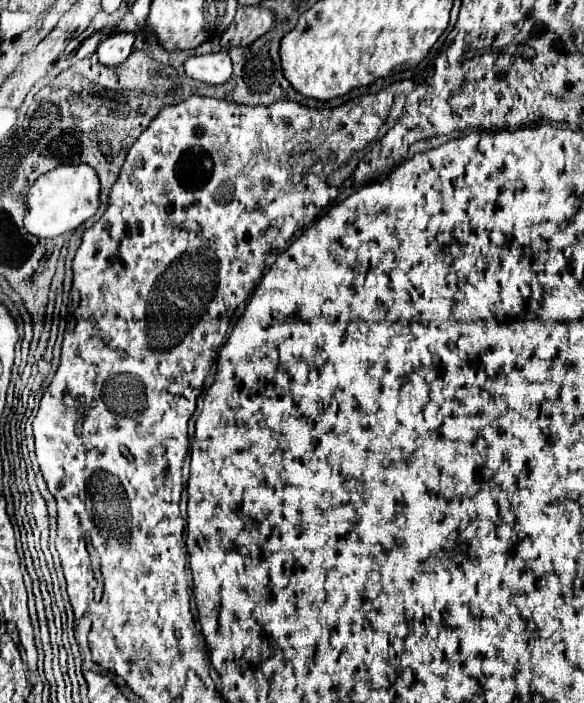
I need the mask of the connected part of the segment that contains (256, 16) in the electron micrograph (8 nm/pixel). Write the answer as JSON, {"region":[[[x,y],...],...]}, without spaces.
{"region":[[[239,7],[237,15],[231,23],[231,27],[223,33],[221,45],[223,49],[235,49],[235,47],[245,47],[257,41],[257,37],[263,37],[273,29],[275,17],[271,9],[265,7]]]}

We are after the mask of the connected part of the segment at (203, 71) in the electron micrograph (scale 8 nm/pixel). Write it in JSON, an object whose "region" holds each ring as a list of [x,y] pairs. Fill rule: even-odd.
{"region":[[[227,51],[211,55],[193,55],[185,61],[185,73],[193,81],[205,85],[225,85],[231,79],[231,59]]]}

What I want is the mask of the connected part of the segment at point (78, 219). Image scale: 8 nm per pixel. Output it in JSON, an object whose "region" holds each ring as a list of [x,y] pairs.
{"region":[[[61,165],[51,173],[41,175],[27,195],[27,215],[25,229],[43,239],[57,239],[63,233],[75,231],[87,219],[91,219],[99,209],[101,183],[97,171],[89,165]]]}

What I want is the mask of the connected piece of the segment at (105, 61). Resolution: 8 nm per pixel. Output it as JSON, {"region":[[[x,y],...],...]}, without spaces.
{"region":[[[117,33],[103,39],[97,47],[97,57],[101,65],[117,67],[119,63],[123,63],[133,51],[133,41],[135,41],[133,33]]]}

